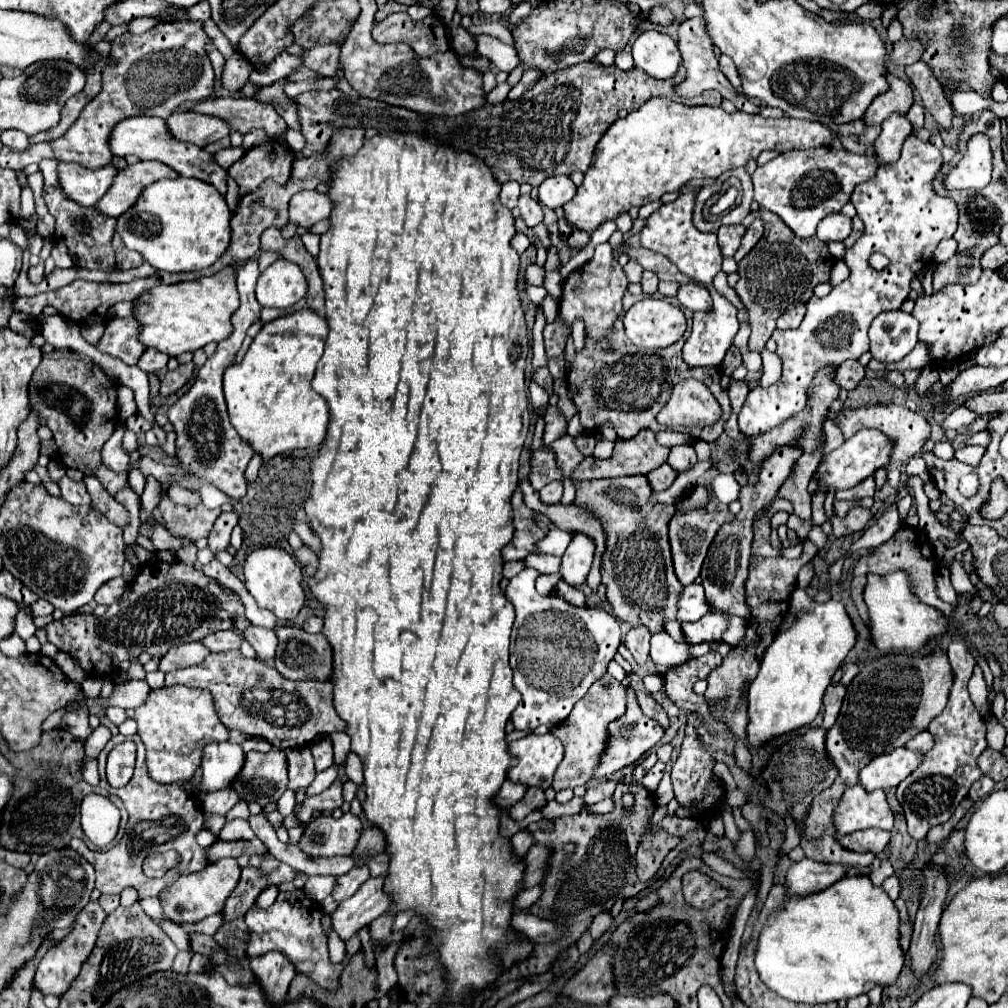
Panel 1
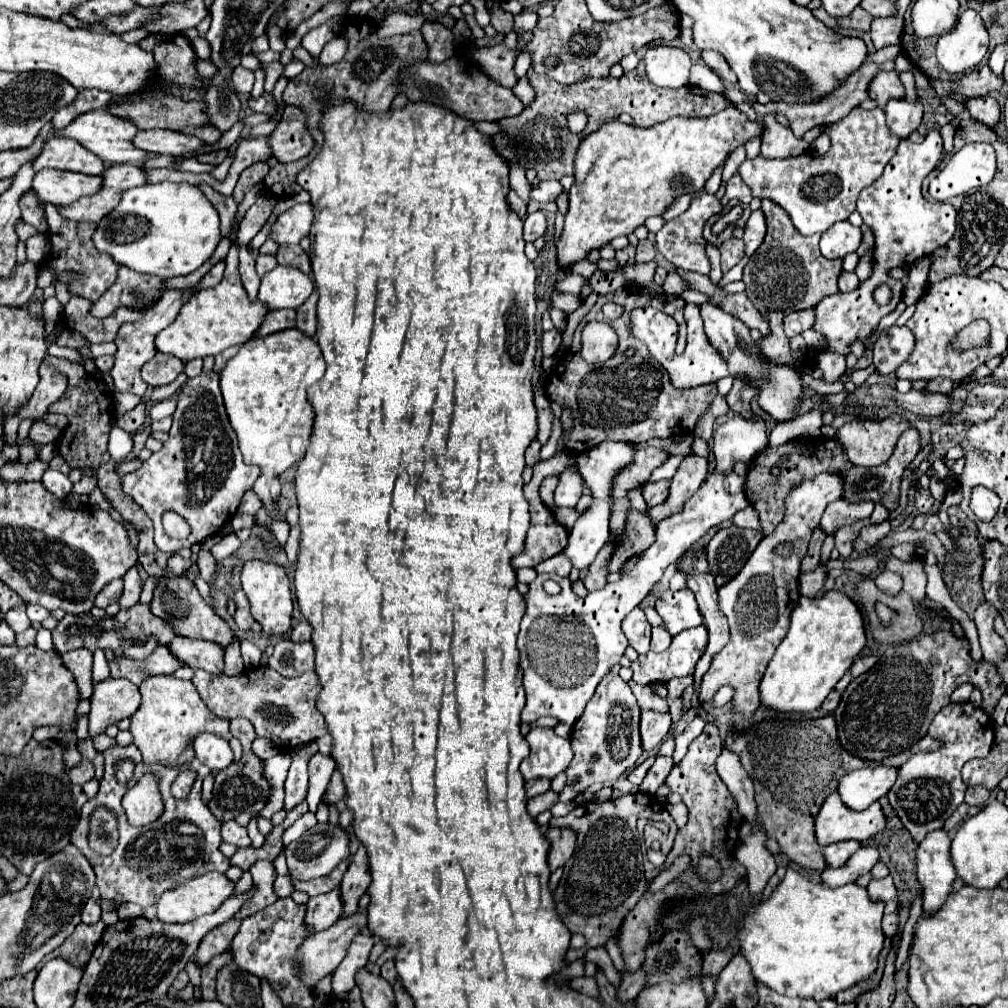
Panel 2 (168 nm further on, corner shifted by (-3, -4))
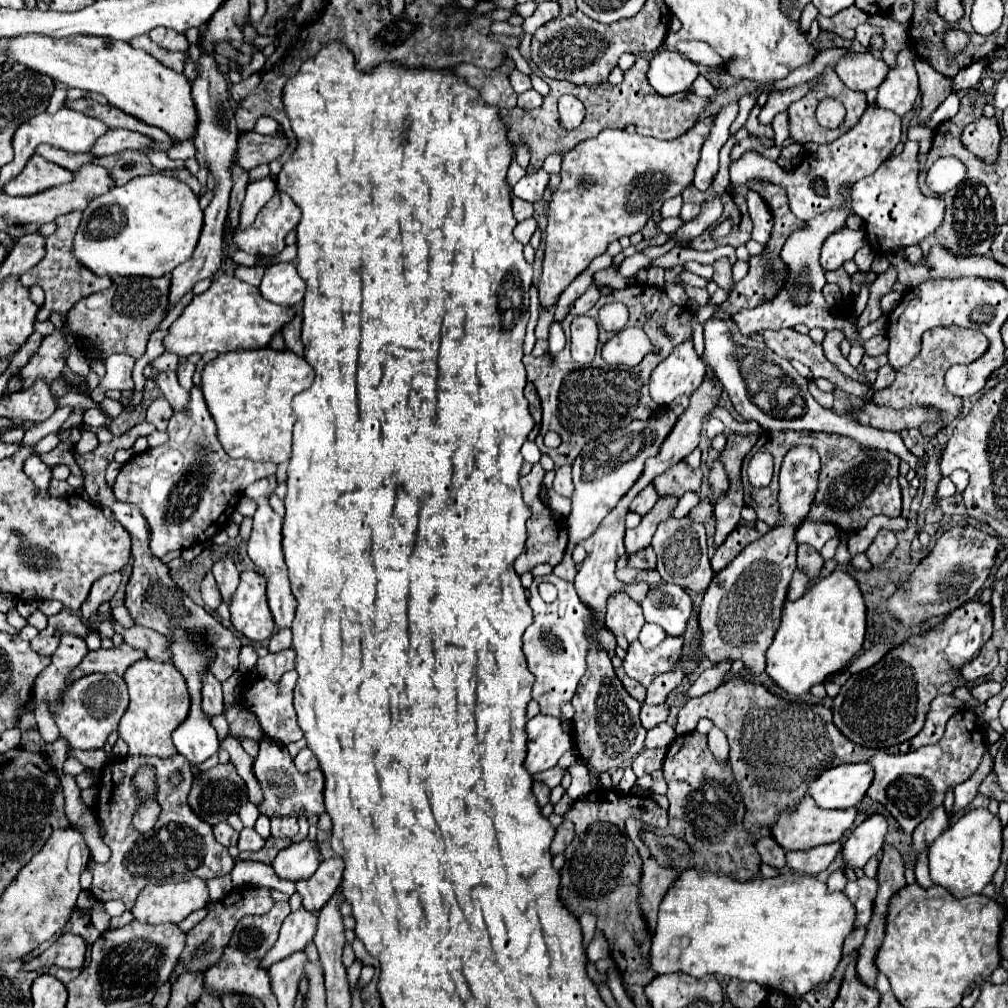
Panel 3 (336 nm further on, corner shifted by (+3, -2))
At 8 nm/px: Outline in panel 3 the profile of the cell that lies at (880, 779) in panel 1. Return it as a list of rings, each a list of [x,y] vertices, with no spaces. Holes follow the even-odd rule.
[[[864,763],[836,765],[812,781],[808,795],[820,809],[848,809],[860,803],[872,783],[872,767]]]

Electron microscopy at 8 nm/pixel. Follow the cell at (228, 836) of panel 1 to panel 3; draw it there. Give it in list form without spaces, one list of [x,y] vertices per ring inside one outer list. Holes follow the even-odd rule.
[[[220,823],[220,825],[214,825],[214,837],[220,845],[226,845],[226,847],[232,847],[236,845],[238,841],[238,833],[228,825],[228,823]]]

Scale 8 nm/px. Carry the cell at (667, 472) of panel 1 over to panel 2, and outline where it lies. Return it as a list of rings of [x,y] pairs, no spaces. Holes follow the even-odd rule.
[[[662,479],[662,481],[656,481],[656,483],[646,483],[644,489],[642,489],[642,495],[644,495],[648,507],[660,505],[670,495],[670,481]]]

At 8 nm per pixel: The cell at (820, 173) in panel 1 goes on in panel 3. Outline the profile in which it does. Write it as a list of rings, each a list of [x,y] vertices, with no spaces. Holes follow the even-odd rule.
[[[880,107],[866,109],[866,113],[862,115],[860,123],[854,129],[844,133],[834,143],[820,145],[818,151],[808,155],[794,171],[786,173],[784,169],[778,167],[776,161],[764,159],[762,155],[748,151],[736,163],[730,165],[730,181],[732,185],[738,185],[746,183],[748,179],[764,179],[786,187],[790,211],[798,219],[808,221],[830,207],[840,207],[844,203],[840,197],[840,185],[854,183],[866,175],[872,175],[888,159],[898,141],[900,141],[900,117]]]

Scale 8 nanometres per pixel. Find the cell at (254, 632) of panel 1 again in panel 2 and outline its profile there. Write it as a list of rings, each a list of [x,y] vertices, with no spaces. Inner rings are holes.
[[[236,591],[234,593],[234,601],[236,601],[236,615],[234,615],[234,621],[238,625],[240,631],[244,633],[250,633],[252,631],[252,623],[254,623],[254,617],[250,615],[250,603],[246,599],[246,595],[242,591]]]

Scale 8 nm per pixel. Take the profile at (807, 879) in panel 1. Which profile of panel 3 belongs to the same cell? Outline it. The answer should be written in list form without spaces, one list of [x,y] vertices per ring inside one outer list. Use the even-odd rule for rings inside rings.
[[[870,815],[862,821],[844,843],[844,863],[846,867],[864,867],[870,857],[874,857],[882,845],[888,831],[888,821],[882,815]]]

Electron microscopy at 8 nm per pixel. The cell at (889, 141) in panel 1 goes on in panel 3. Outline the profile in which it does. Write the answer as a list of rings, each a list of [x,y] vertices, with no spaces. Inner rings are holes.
[[[904,49],[896,57],[896,65],[888,71],[888,77],[878,87],[876,103],[878,107],[890,109],[896,115],[904,115],[912,109],[914,99],[918,97],[918,75],[914,69],[916,53]]]

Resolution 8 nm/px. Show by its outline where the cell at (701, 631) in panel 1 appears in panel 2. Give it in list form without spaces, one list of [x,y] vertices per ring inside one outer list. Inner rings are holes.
[[[704,625],[678,633],[664,653],[648,651],[646,655],[640,655],[632,663],[632,679],[640,685],[650,685],[654,681],[666,683],[676,677],[694,675],[694,665],[706,651],[706,639]]]

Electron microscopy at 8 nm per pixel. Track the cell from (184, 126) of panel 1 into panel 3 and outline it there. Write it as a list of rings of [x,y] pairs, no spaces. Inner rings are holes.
[[[108,129],[100,141],[96,141],[96,145],[92,145],[90,153],[92,155],[112,155],[112,153],[120,153],[126,149],[136,149],[136,151],[148,151],[154,147],[154,141],[150,141],[150,137],[136,133],[136,131],[128,131],[128,129]]]

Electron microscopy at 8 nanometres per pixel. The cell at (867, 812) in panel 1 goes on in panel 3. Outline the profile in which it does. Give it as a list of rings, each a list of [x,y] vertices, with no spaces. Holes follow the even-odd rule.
[[[802,797],[792,809],[786,809],[780,813],[776,825],[772,827],[772,837],[784,851],[804,851],[812,849],[814,845],[824,845],[824,843],[834,843],[842,837],[842,833],[852,825],[856,817],[856,809],[844,809],[844,811],[828,811],[828,809],[818,809],[810,797]]]

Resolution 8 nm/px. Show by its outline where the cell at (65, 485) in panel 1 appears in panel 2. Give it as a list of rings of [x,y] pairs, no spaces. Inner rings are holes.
[[[46,469],[44,477],[42,477],[42,485],[54,493],[58,499],[66,499],[70,497],[72,493],[72,481],[68,479],[68,475],[60,473],[60,471],[52,471],[52,469]]]

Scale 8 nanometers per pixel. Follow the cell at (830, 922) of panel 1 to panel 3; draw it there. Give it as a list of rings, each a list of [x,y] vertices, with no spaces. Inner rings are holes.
[[[696,867],[682,869],[680,877],[670,885],[666,897],[660,903],[660,913],[658,913],[658,923],[656,931],[652,937],[652,951],[650,951],[650,969],[656,971],[658,975],[662,973],[684,973],[690,977],[704,977],[704,975],[722,975],[728,979],[740,979],[740,981],[756,981],[762,987],[768,989],[780,989],[782,993],[790,997],[802,997],[810,989],[814,989],[820,981],[828,981],[840,963],[842,957],[842,943],[844,939],[854,931],[854,917],[856,911],[848,897],[844,893],[828,893],[826,883],[818,881],[816,877],[802,875],[802,873],[786,873],[778,875],[776,879],[764,879],[764,877],[754,877],[750,881],[734,881],[732,877],[718,873],[718,871],[702,871]]]

